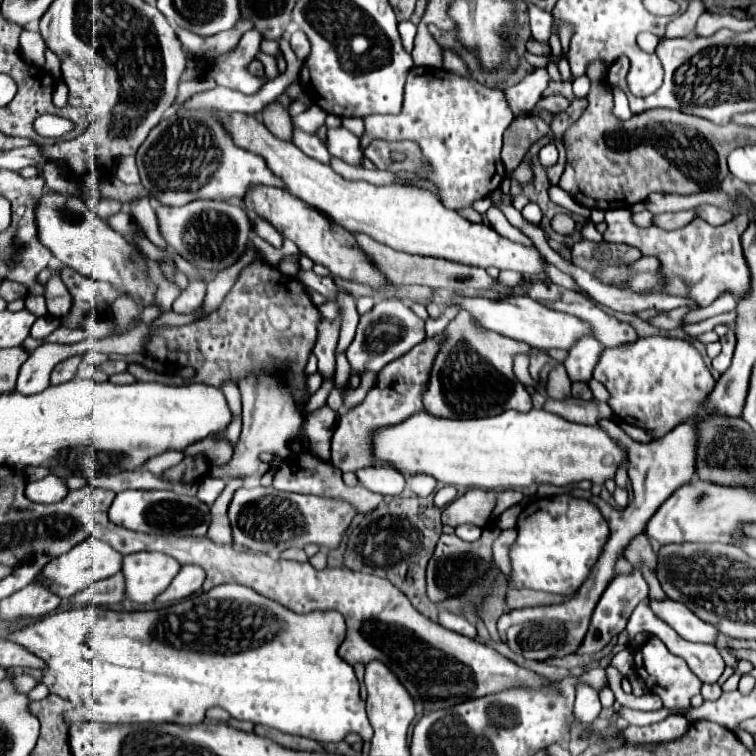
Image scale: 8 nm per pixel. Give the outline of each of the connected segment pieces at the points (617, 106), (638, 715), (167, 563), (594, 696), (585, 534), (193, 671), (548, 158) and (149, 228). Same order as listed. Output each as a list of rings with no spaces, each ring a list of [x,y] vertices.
[[[620,90],[614,92],[614,116],[620,118],[620,120],[628,120],[632,116],[632,112],[628,108],[628,98]]]
[[[620,708],[620,710],[618,710],[618,716],[624,718],[628,724],[634,724],[634,726],[646,726],[646,724],[660,722],[660,720],[664,720],[668,714],[672,714],[672,712],[666,710],[666,708],[660,708],[660,710],[656,710],[656,712],[640,712],[640,710],[630,710],[630,708]]]
[[[136,552],[124,556],[126,596],[134,602],[154,602],[170,586],[180,570],[180,562],[162,552]]]
[[[580,684],[578,692],[576,692],[576,704],[574,704],[576,720],[580,724],[588,726],[598,718],[600,710],[602,710],[602,706],[600,706],[600,700],[598,700],[598,692],[594,692],[586,684]]]
[[[566,494],[550,500],[530,500],[518,516],[516,532],[518,538],[510,546],[512,572],[508,584],[514,588],[530,588],[564,596],[574,594],[584,584],[610,536],[608,522],[594,504]]]
[[[222,584],[222,586],[216,586],[208,592],[192,594],[190,598],[176,602],[168,608],[148,610],[148,612],[116,612],[116,610],[106,610],[100,606],[72,608],[72,610],[44,616],[30,626],[22,626],[22,628],[6,634],[6,640],[26,648],[28,652],[32,652],[34,656],[38,656],[46,662],[47,668],[43,670],[42,682],[49,688],[50,693],[59,695],[59,681],[68,681],[70,686],[74,686],[76,693],[80,694],[82,706],[76,710],[70,710],[66,714],[68,722],[78,722],[84,718],[84,720],[98,720],[98,722],[108,722],[108,724],[124,724],[124,722],[126,724],[134,724],[134,722],[198,724],[204,720],[204,712],[210,706],[222,706],[236,720],[250,720],[254,724],[264,724],[264,726],[276,728],[286,734],[312,738],[322,744],[340,742],[348,734],[358,734],[362,740],[368,742],[368,738],[372,738],[372,728],[370,728],[366,712],[364,712],[364,702],[360,698],[360,684],[354,678],[354,668],[338,656],[338,644],[342,644],[344,638],[346,638],[346,624],[342,620],[342,614],[338,614],[334,610],[332,612],[296,614],[296,612],[288,610],[286,606],[282,606],[270,598],[264,598],[258,592],[254,592],[252,588],[240,586],[240,584]]]
[[[546,144],[542,150],[540,150],[540,154],[538,154],[538,158],[540,158],[540,162],[542,162],[542,166],[552,166],[556,160],[558,160],[558,150],[556,150],[556,144]]]
[[[138,198],[138,202],[134,202],[134,206],[130,206],[130,212],[138,222],[142,222],[144,232],[148,234],[148,240],[166,248],[162,236],[158,234],[158,222],[156,222],[156,214],[150,206],[150,200],[148,198]]]

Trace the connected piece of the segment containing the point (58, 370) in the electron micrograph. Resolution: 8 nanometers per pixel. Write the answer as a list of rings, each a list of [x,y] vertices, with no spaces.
[[[76,354],[72,358],[68,358],[66,362],[62,362],[60,366],[56,366],[52,370],[52,376],[50,376],[50,384],[62,384],[62,382],[68,382],[76,376],[76,370],[78,370],[78,364],[80,364],[82,356]]]

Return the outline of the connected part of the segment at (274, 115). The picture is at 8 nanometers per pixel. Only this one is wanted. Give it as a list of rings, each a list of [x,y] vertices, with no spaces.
[[[270,102],[266,104],[260,112],[258,112],[258,118],[262,120],[262,124],[266,128],[270,128],[270,132],[278,138],[284,138],[284,140],[292,140],[292,118],[290,114],[284,110],[284,106],[280,102]]]

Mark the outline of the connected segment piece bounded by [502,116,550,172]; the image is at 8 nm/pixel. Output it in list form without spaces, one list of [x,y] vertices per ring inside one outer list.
[[[522,116],[514,118],[504,134],[504,148],[502,148],[502,162],[506,172],[512,172],[520,160],[526,156],[528,148],[550,132],[550,126],[544,124],[538,116]]]

